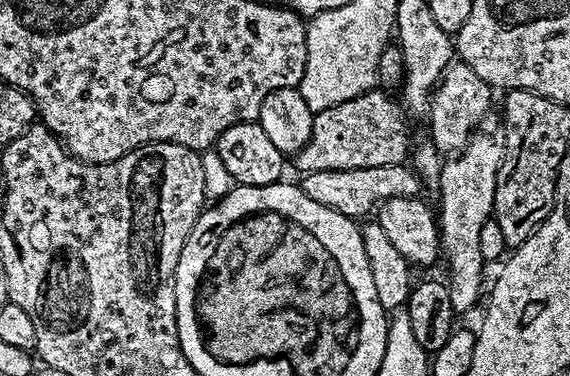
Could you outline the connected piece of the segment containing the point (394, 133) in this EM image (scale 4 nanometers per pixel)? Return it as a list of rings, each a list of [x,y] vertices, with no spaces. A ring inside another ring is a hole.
[[[385,90],[364,92],[354,100],[341,100],[339,106],[324,108],[313,117],[313,136],[295,153],[298,173],[315,170],[351,170],[367,166],[387,166],[400,164],[410,155],[409,124],[405,121],[405,112],[392,100]]]

